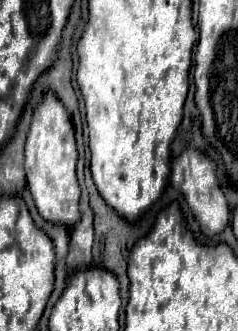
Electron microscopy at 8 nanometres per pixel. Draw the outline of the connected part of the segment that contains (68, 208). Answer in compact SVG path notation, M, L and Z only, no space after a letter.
M44 94L40 106L36 106L28 140L26 140L26 180L28 190L34 196L38 214L52 224L64 224L68 230L72 230L80 218L80 188L76 178L76 138L74 138L74 126L70 120L70 114L62 106L62 102L52 94Z

